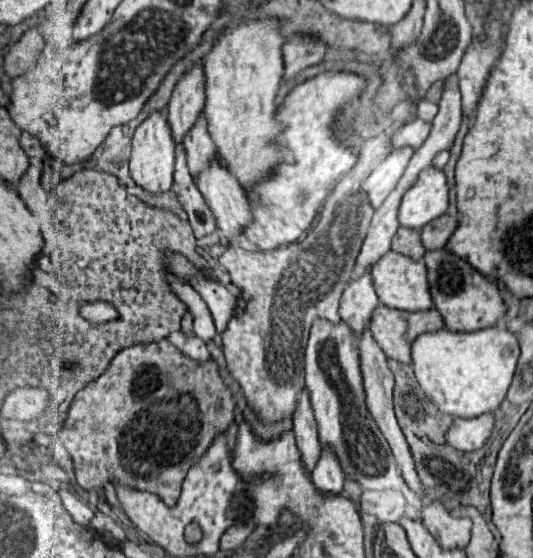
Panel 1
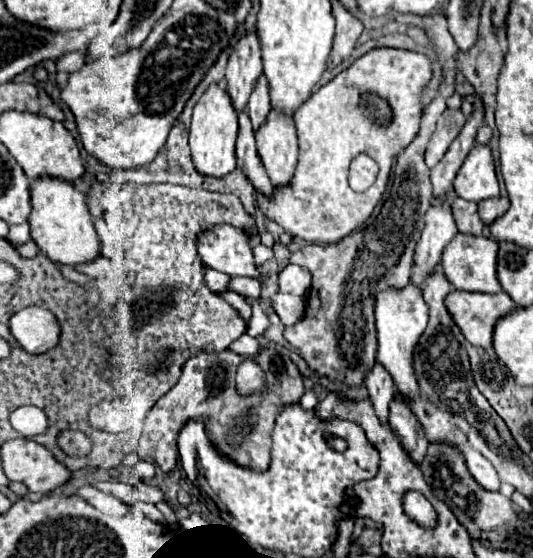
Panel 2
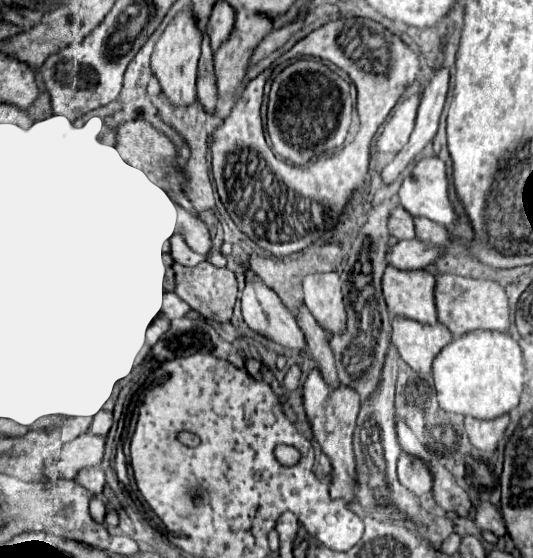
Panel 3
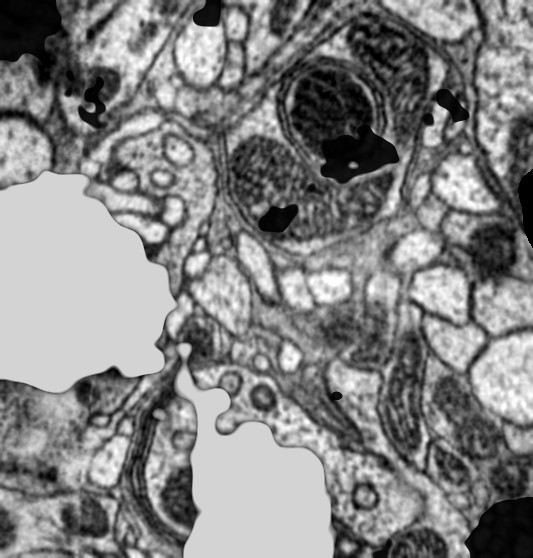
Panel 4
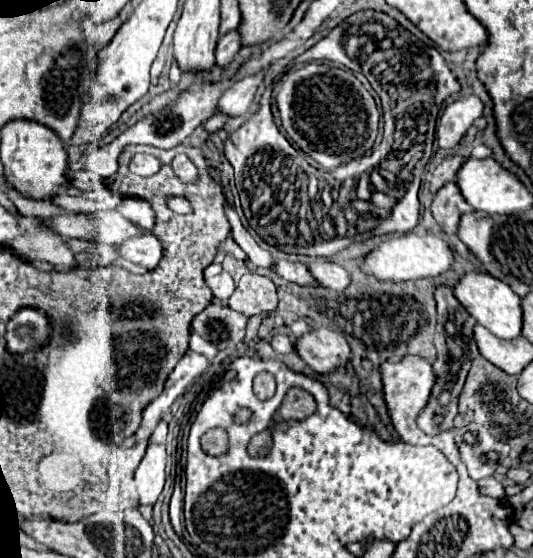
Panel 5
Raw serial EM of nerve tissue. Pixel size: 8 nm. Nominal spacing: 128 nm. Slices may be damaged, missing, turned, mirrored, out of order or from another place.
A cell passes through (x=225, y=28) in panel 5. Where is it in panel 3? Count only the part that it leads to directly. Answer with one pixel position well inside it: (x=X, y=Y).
(x=220, y=27)

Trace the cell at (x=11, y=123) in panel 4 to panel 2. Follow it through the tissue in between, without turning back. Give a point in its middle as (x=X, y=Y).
(x=61, y=227)

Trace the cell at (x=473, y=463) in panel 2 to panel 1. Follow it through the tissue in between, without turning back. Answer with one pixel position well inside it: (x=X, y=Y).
(x=389, y=507)

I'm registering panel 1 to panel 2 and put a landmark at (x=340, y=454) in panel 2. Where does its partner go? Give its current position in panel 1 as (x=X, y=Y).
(x=254, y=464)

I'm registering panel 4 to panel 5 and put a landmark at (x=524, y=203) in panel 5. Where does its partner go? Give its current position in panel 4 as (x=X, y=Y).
(x=508, y=203)

